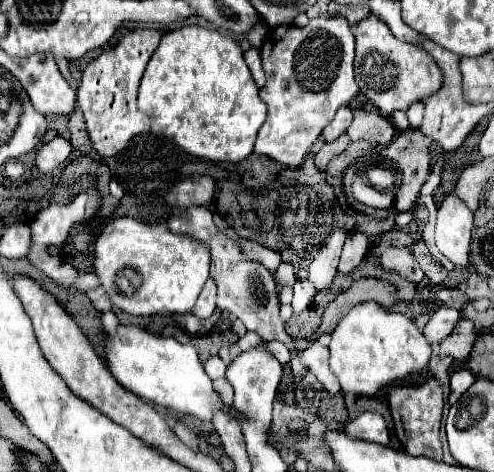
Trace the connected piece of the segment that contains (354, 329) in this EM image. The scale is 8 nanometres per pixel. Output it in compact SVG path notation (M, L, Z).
M373 300L353 306L345 318L339 320L331 334L329 352L329 366L339 378L341 390L363 396L373 396L381 388L399 382L413 372L421 372L431 358L431 346L423 340L415 322Z

